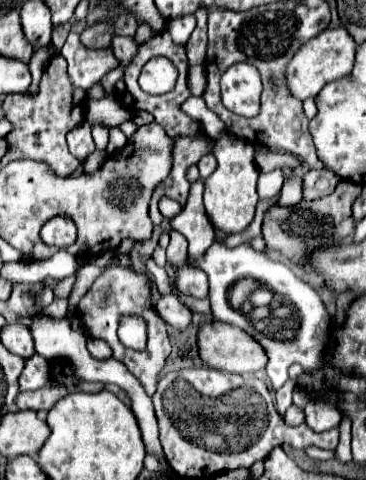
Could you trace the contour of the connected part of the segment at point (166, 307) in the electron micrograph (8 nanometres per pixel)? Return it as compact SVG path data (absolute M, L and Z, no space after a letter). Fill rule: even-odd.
M164 295L164 297L160 297L160 301L154 307L156 307L158 315L166 323L170 323L172 327L178 327L178 329L188 327L192 313L190 313L190 309L184 303L178 301L176 295Z

